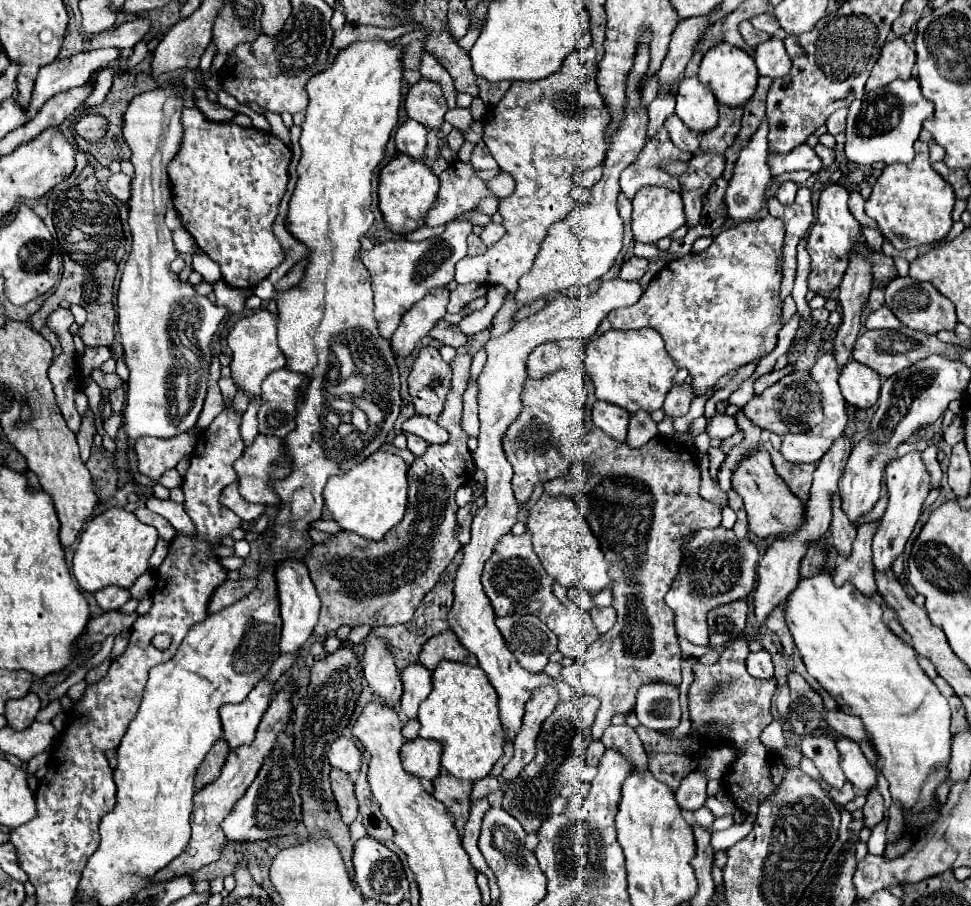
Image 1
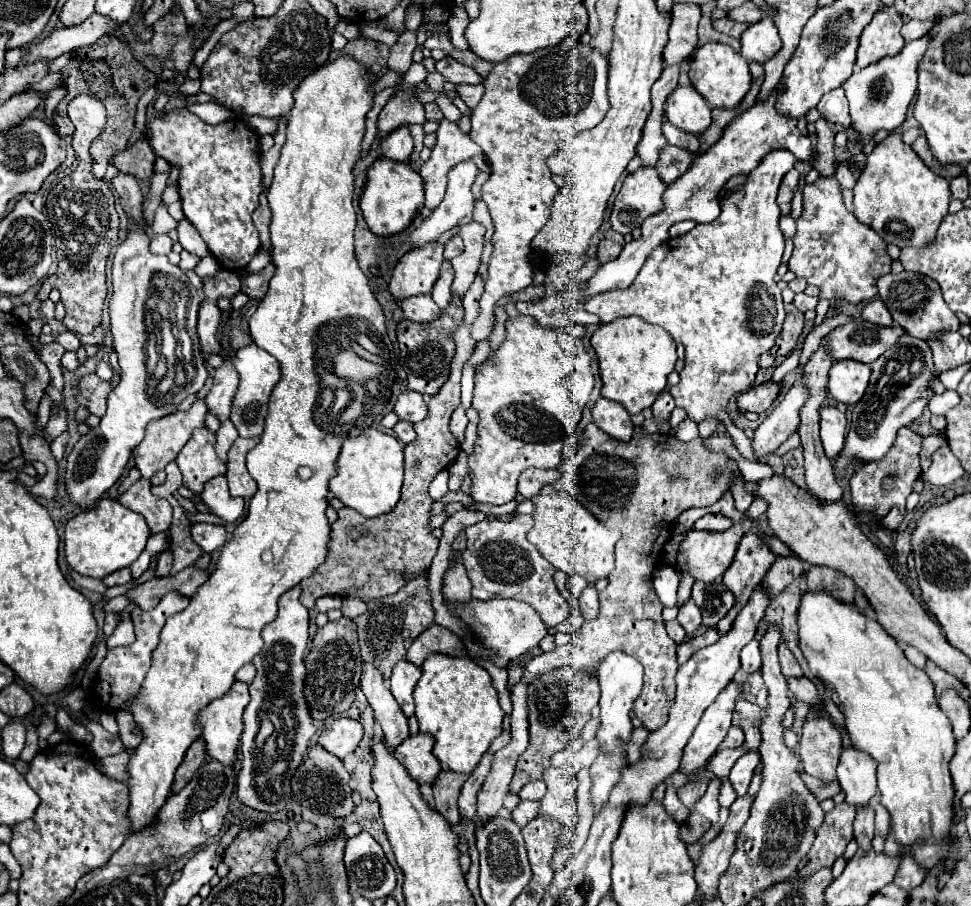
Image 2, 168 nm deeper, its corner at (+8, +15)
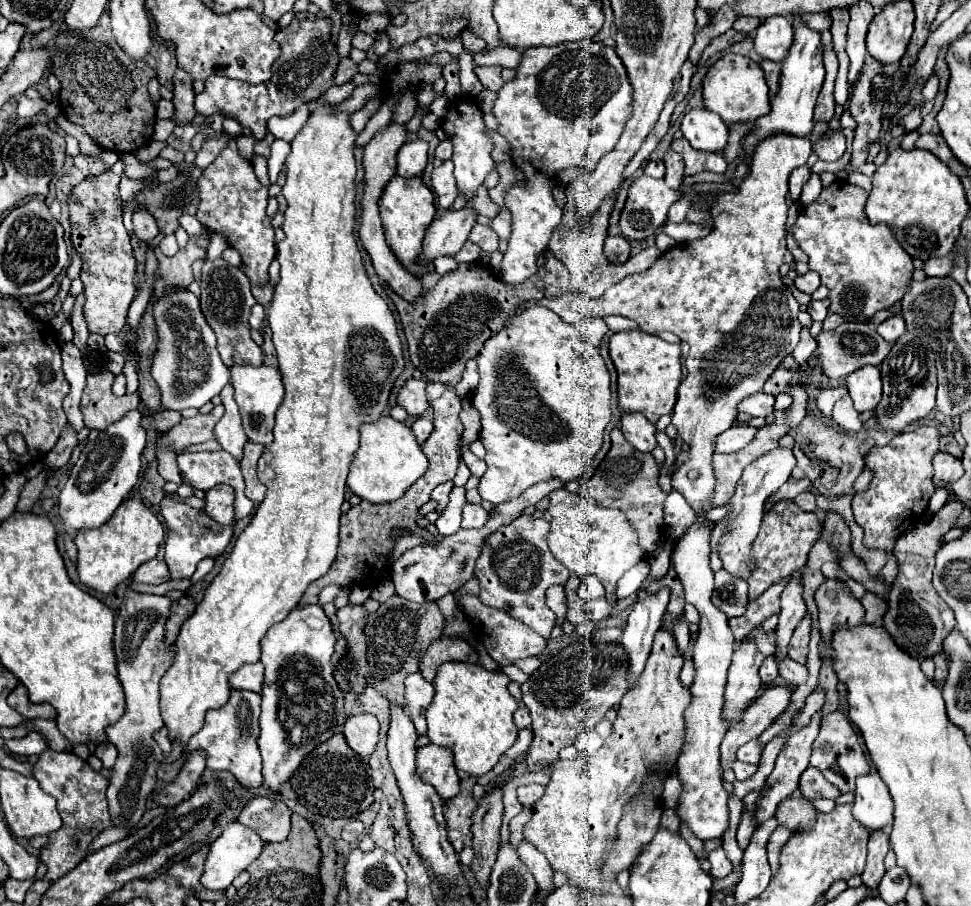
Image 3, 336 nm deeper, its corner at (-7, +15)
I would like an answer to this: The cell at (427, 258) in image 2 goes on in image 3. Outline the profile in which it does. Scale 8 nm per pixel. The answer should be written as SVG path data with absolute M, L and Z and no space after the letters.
M449 210L445 216L431 222L423 238L423 252L419 256L421 266L429 266L439 256L455 256L469 238L475 224L475 212Z

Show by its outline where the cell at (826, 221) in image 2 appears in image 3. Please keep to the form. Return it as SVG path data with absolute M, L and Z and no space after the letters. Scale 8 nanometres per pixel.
M837 180L831 186L823 188L817 202L801 210L797 224L793 226L795 240L809 256L809 268L817 272L821 276L821 284L831 290L831 312L847 316L847 320L855 322L867 322L875 312L897 304L903 298L903 292L907 292L907 282L911 280L913 272L911 256L903 248L899 248L895 236L891 236L891 230L885 224L869 224L865 216L865 200L867 192L863 188L853 186L845 180Z

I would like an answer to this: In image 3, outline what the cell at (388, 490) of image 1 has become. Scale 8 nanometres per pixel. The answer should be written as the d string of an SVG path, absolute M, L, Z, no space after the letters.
M381 416L377 422L361 426L361 442L347 476L347 486L353 494L371 504L389 504L405 496L405 492L425 474L427 464L411 428L391 416Z

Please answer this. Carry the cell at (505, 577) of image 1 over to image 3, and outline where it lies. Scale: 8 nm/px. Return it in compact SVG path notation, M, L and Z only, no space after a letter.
M519 516L507 526L501 526L497 532L489 534L483 542L479 560L475 564L475 576L481 584L481 602L493 608L501 608L511 616L523 620L527 626L541 632L543 638L549 638L557 616L545 602L545 592L553 584L565 584L569 570L553 558L547 548L545 534L549 532L549 522L545 518Z

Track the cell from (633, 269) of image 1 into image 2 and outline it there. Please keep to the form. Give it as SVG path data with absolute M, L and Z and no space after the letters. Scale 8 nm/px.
M600 240L598 242L598 260L604 264L608 260L614 260L618 254L622 252L622 244L614 242L614 240Z

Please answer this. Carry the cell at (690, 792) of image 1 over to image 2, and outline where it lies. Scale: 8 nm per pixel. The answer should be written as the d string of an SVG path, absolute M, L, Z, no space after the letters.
M736 678L720 692L720 696L706 708L706 712L700 718L700 724L696 726L692 738L688 740L684 748L684 758L680 764L680 772L690 774L692 770L704 766L704 762L716 752L720 742L726 738L726 732L730 728L734 704L740 696L740 684Z

